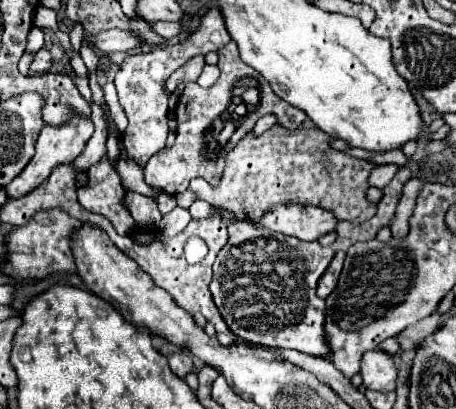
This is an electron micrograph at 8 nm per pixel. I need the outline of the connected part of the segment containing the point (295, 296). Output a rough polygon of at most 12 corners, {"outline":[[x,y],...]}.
{"outline":[[377,214],[339,222],[331,246],[229,222],[215,306],[247,344],[327,358],[317,282],[335,252],[389,226]]}

